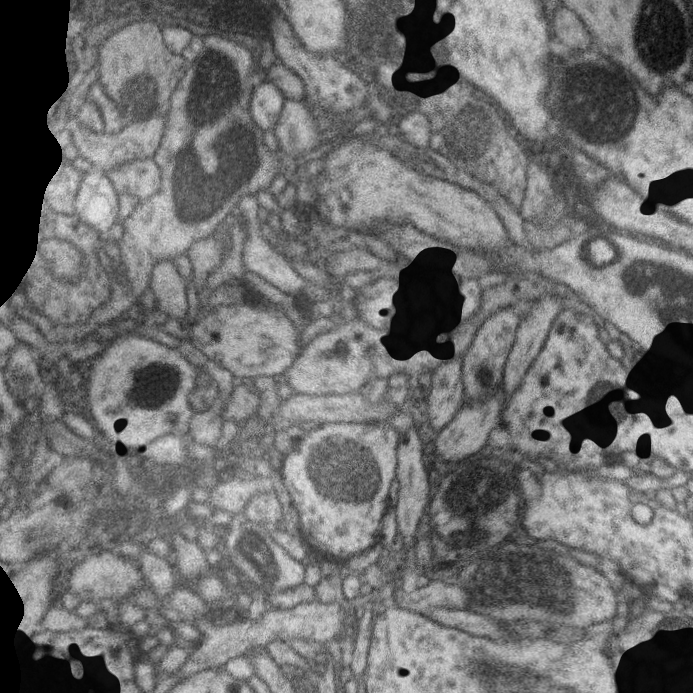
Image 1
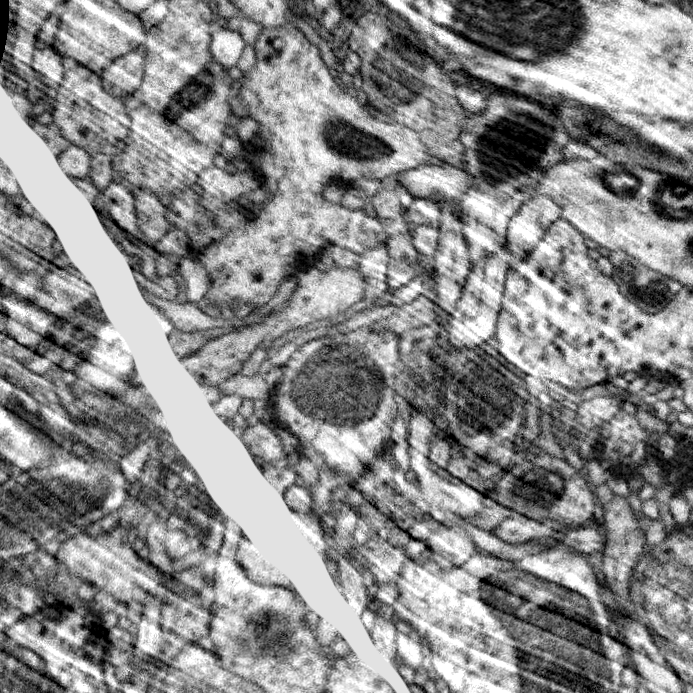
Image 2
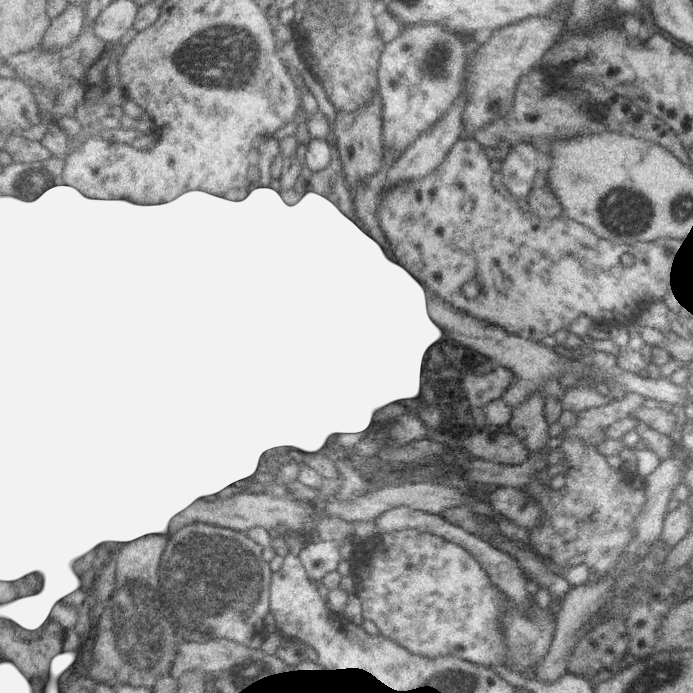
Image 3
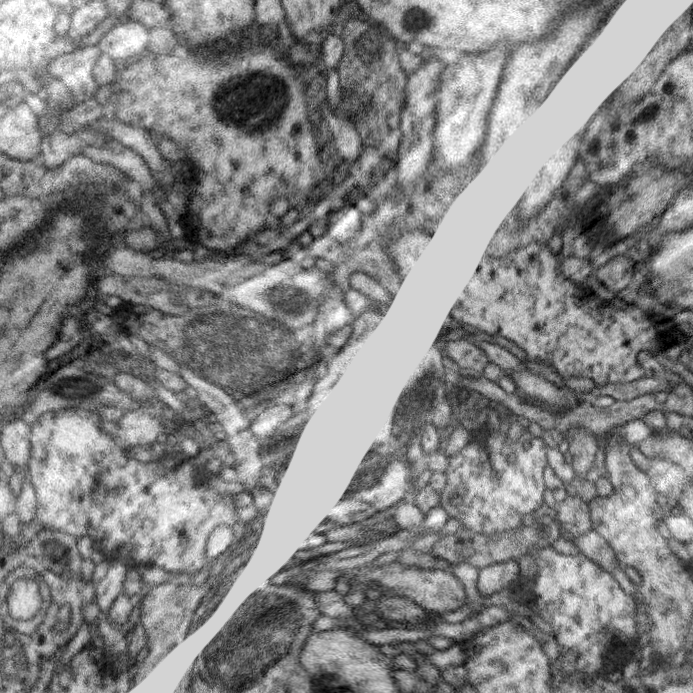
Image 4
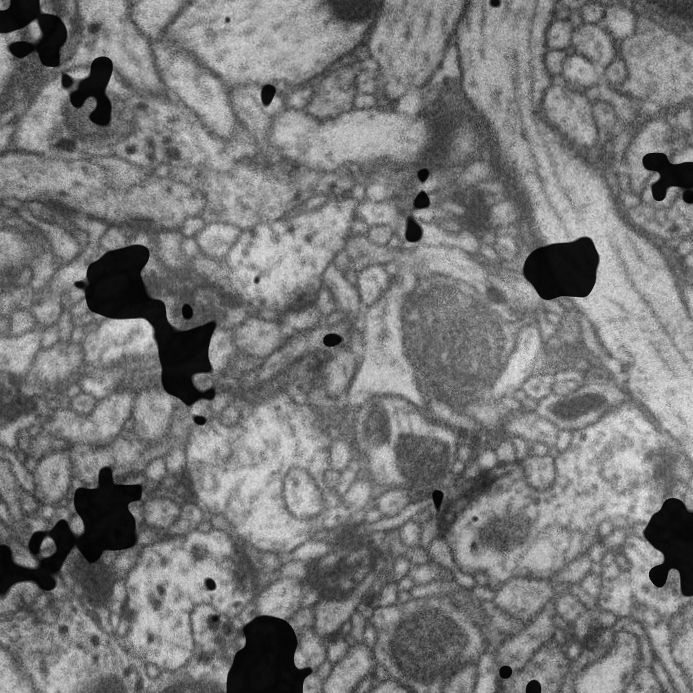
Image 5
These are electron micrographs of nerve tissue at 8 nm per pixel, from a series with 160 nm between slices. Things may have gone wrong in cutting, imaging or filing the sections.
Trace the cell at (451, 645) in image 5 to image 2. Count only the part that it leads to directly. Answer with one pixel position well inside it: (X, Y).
(255, 632)

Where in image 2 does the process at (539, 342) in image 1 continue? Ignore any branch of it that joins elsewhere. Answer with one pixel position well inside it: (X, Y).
(532, 221)

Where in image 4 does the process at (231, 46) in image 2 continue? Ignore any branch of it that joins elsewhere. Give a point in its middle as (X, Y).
(125, 39)

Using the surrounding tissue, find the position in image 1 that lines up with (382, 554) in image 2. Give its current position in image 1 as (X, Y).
(366, 614)

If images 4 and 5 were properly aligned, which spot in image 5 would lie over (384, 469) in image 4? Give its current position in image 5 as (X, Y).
(388, 457)

